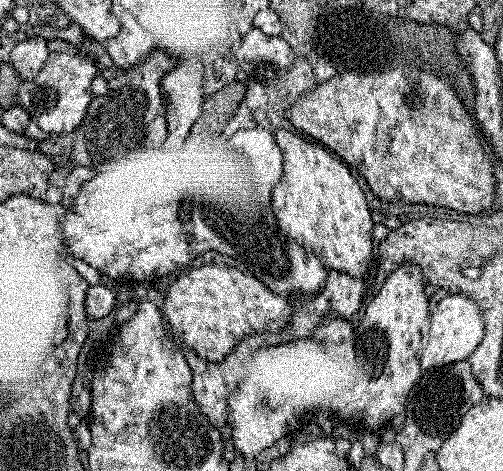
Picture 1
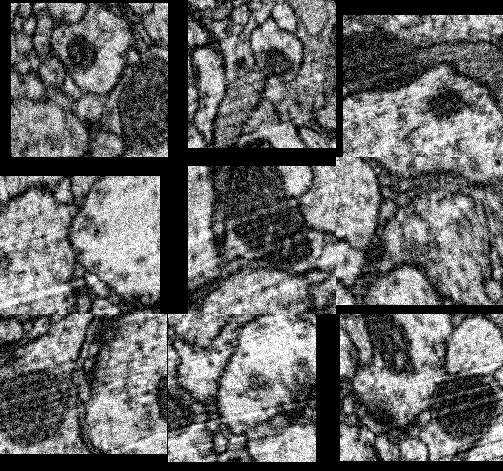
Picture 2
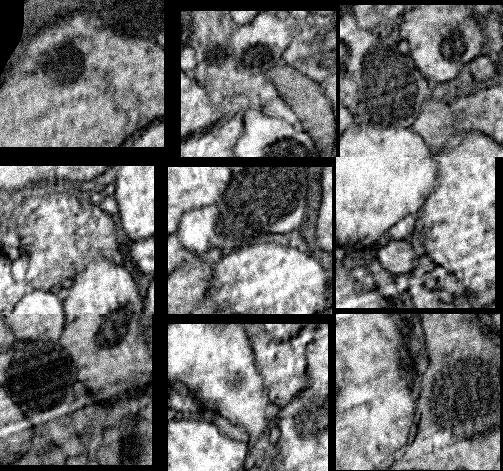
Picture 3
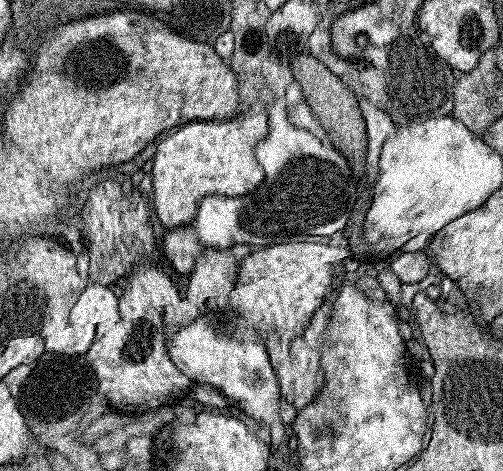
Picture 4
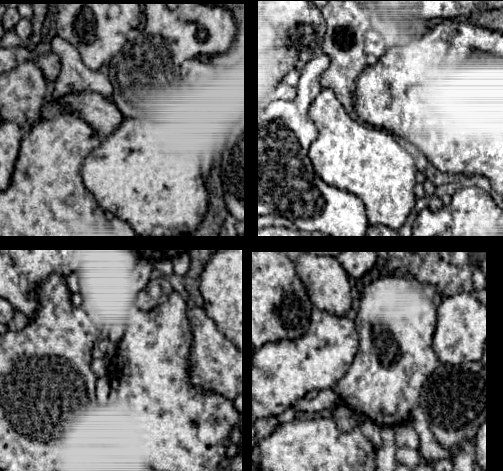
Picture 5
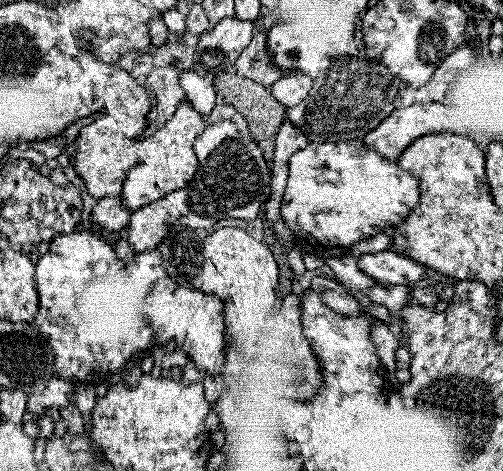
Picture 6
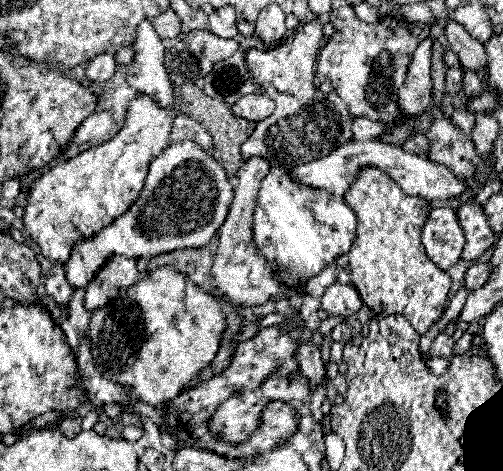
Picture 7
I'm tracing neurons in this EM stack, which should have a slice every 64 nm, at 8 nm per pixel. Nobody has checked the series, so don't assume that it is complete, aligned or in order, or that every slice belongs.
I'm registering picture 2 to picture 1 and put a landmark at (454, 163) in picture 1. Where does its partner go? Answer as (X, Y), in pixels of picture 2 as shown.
(478, 148)

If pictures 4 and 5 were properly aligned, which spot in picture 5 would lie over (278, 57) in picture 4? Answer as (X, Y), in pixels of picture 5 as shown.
(311, 51)

